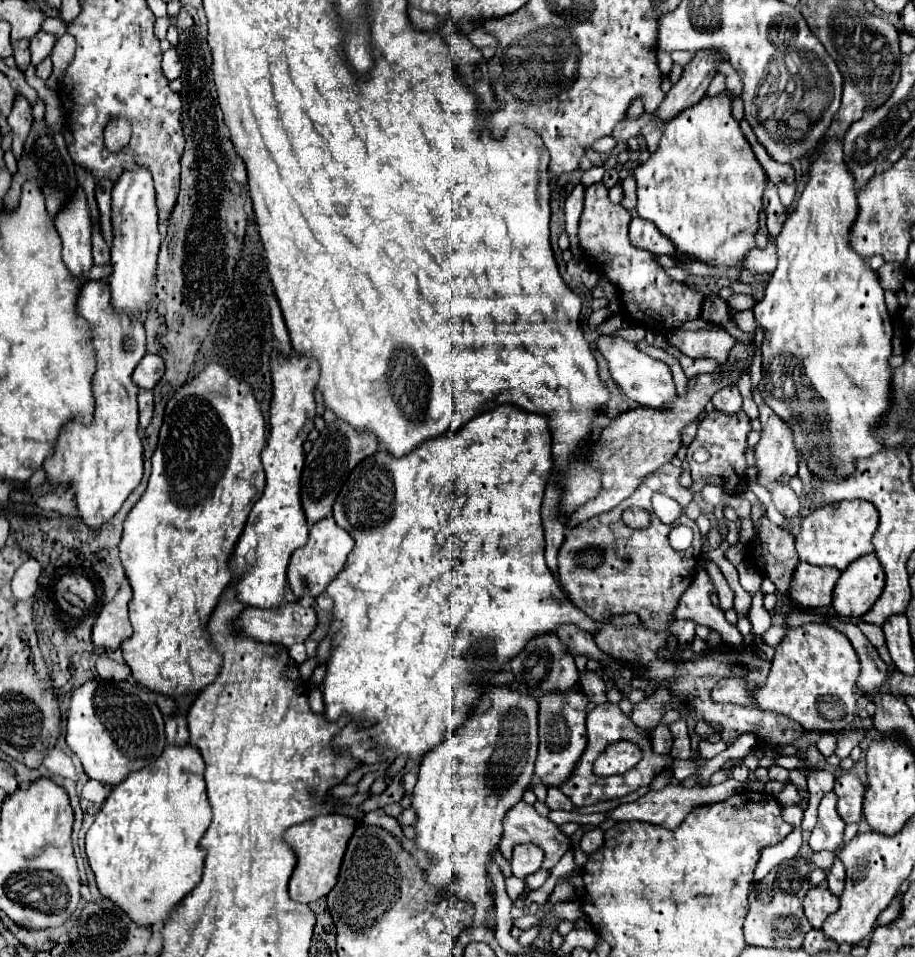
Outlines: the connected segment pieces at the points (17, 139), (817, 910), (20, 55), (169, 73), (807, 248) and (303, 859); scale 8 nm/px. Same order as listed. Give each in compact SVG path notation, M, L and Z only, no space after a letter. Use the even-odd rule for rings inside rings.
M16 93L12 113L8 115L8 125L12 127L12 133L14 133L12 151L14 151L16 159L20 159L22 147L24 147L24 139L28 137L28 131L30 131L30 125L32 125L32 105L20 93Z
M812 887L804 897L804 915L812 923L814 929L820 929L824 919L836 913L840 907L840 899L828 891L828 887Z
M28 39L12 41L12 47L14 47L14 59L16 59L20 71L26 71L26 67L30 65L30 49L28 49L28 45L30 45Z
M168 49L168 51L164 53L162 71L164 71L164 75L166 75L170 81L174 81L174 79L180 77L180 73L182 73L182 61L180 61L176 49Z
M822 139L816 147L816 159L810 163L808 169L808 183L804 187L804 191L798 197L796 207L786 215L786 221L782 225L782 231L776 237L776 249L778 249L778 269L772 273L768 287L766 287L766 295L760 303L756 303L756 307L752 311L756 311L756 323L760 327L766 329L764 335L764 343L762 343L762 355L764 355L764 363L762 369L770 371L774 369L774 363L780 359L800 359L800 369L802 375L806 377L806 381L814 387L820 389L820 399L826 403L826 423L834 423L832 419L844 419L844 421L836 421L834 427L846 427L846 433L854 433L854 443L850 445L850 449L856 449L856 459L858 457L868 457L874 455L876 451L880 451L880 439L872 437L872 427L876 425L876 419L880 419L880 415L884 415L886 407L890 405L888 401L888 391L890 391L890 381L892 381L892 369L888 365L888 357L892 355L892 323L890 323L890 315L884 303L884 289L880 285L880 279L876 275L874 269L870 269L866 265L866 261L850 247L850 229L856 221L858 215L858 201L856 201L856 181L854 175L850 173L850 169L844 163L844 153L842 153L842 139Z
M324 815L314 817L304 823L298 823L286 831L286 843L294 849L298 857L298 865L290 877L290 897L300 903L312 903L320 897L326 897L338 881L342 857L346 851L346 843L356 829L356 821L344 815Z

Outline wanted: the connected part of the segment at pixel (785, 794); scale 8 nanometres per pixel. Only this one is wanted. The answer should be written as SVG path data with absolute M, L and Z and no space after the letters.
M788 783L780 793L778 793L778 803L782 805L782 807L786 807L786 805L792 805L792 803L796 803L796 801L800 801L800 795L798 795L798 791L796 791L796 785L792 785L792 783Z

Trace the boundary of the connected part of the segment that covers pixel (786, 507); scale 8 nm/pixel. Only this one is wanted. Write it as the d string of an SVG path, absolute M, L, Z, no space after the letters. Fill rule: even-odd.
M772 483L772 485L768 487L768 491L770 491L770 495L772 495L772 501L774 501L776 509L778 509L786 519L800 515L800 511L802 511L800 499L798 499L798 495L790 489L790 485L786 485L786 483Z

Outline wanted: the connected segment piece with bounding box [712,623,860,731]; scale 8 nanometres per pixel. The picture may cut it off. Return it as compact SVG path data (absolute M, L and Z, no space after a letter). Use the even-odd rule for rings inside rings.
M804 623L786 631L776 647L768 683L760 687L752 699L744 699L744 683L736 683L736 679L724 679L724 683L712 691L712 699L716 699L716 703L756 703L768 711L788 715L808 731L844 729L856 719L854 685L858 673L858 655L840 631L824 623Z

